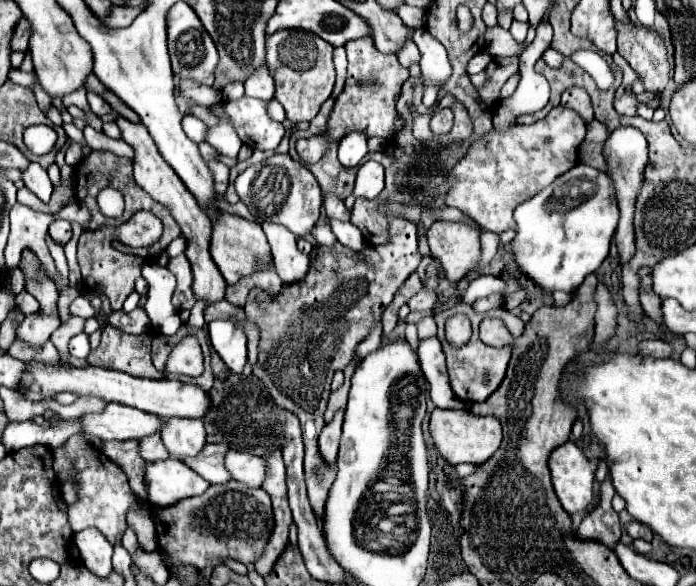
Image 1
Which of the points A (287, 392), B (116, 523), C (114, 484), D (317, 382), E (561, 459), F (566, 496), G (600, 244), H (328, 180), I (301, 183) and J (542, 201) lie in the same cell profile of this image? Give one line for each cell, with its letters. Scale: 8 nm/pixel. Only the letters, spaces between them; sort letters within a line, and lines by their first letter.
A D
B C
E F
G J
H
I

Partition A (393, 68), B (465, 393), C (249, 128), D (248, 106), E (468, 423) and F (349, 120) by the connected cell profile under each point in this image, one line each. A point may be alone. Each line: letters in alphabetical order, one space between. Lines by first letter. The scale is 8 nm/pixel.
A F
B
C D
E

